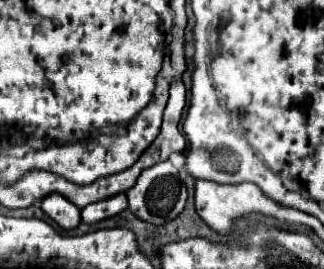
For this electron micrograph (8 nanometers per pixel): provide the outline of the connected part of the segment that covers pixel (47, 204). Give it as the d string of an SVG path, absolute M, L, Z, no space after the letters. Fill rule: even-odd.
M55 193L47 195L41 201L41 209L63 229L75 229L81 221L81 213L77 205L67 201L63 195L55 195Z

